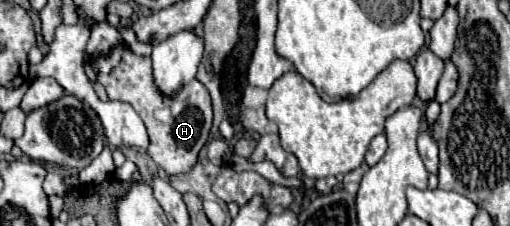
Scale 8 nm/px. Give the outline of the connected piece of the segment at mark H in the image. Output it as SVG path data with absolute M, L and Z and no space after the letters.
M117 47L113 55L93 59L93 69L97 71L99 83L105 87L109 99L129 103L139 117L143 119L151 145L147 147L149 157L165 169L169 175L189 173L199 157L199 151L207 143L209 129L211 129L211 97L203 83L193 79L187 83L177 97L161 97L153 85L153 71L149 57L137 57L125 47Z

